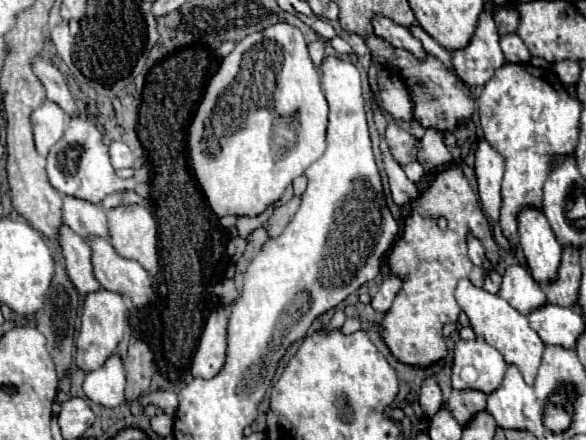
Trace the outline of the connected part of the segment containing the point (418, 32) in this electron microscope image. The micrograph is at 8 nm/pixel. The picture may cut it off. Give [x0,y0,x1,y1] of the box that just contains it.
[407,27,451,69]

